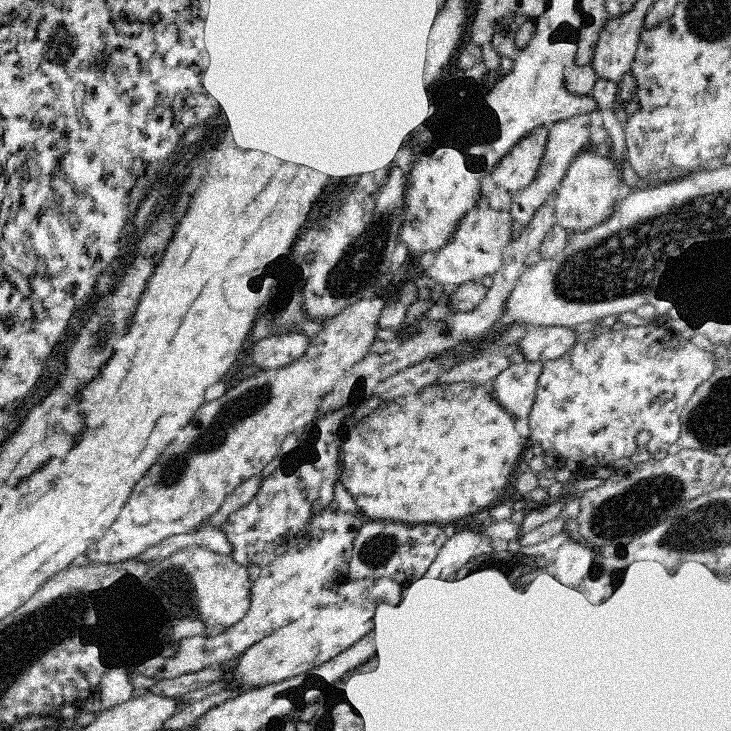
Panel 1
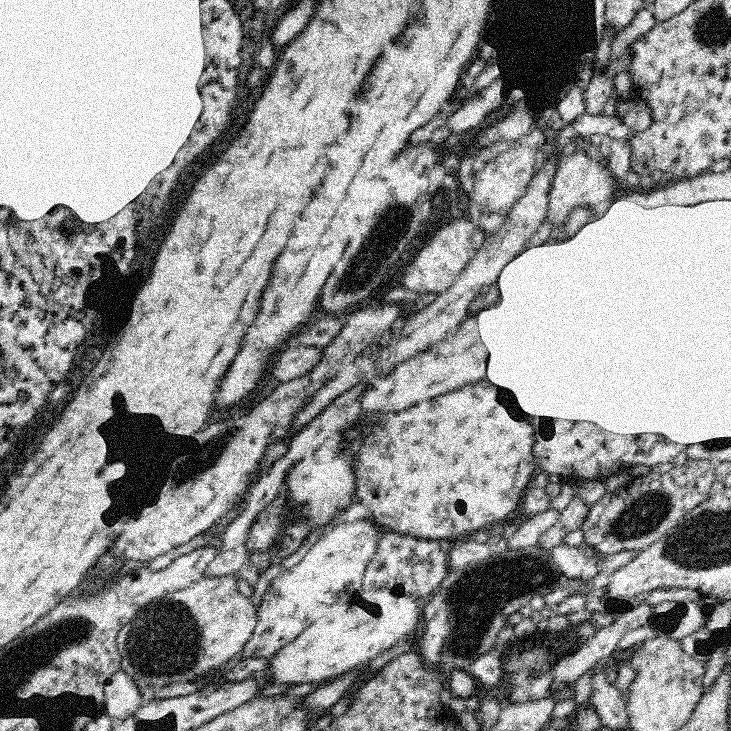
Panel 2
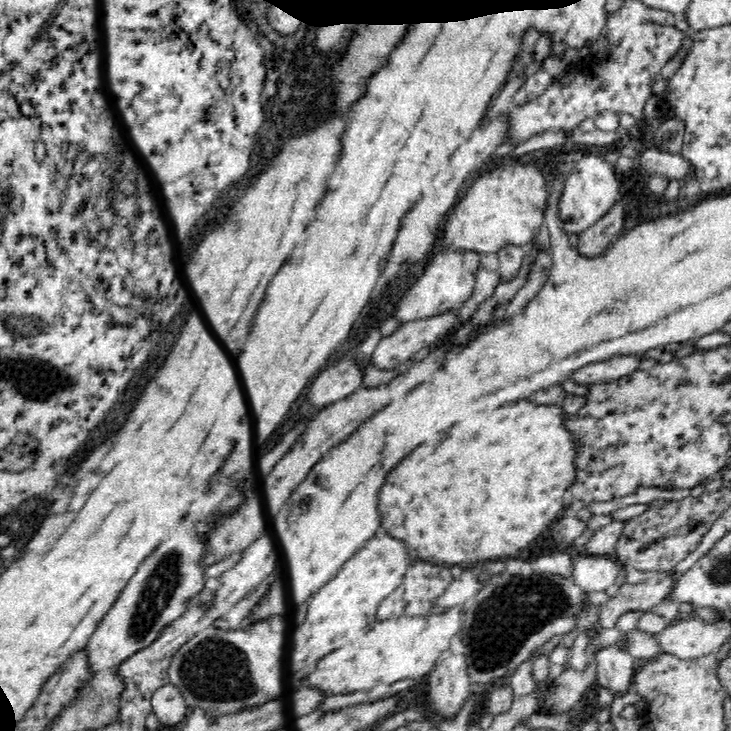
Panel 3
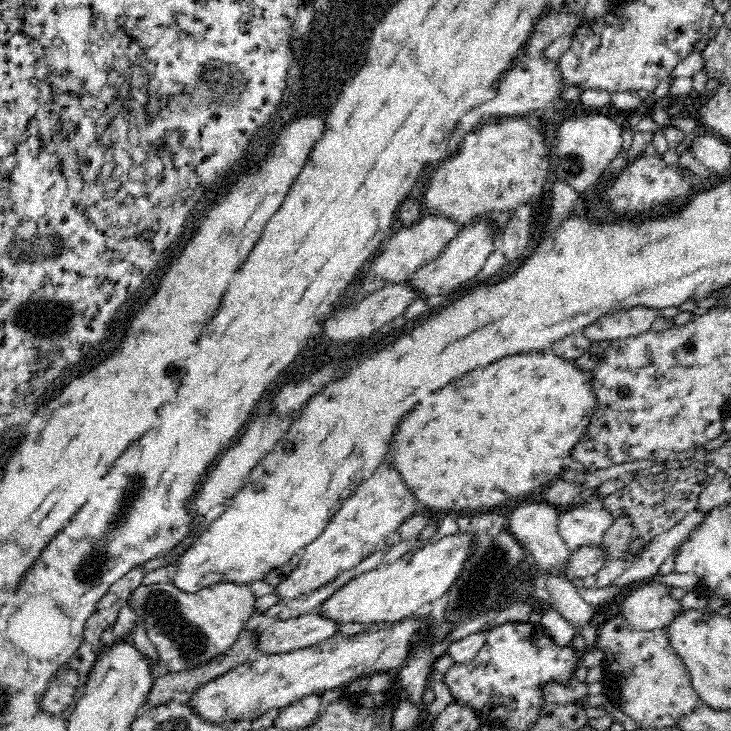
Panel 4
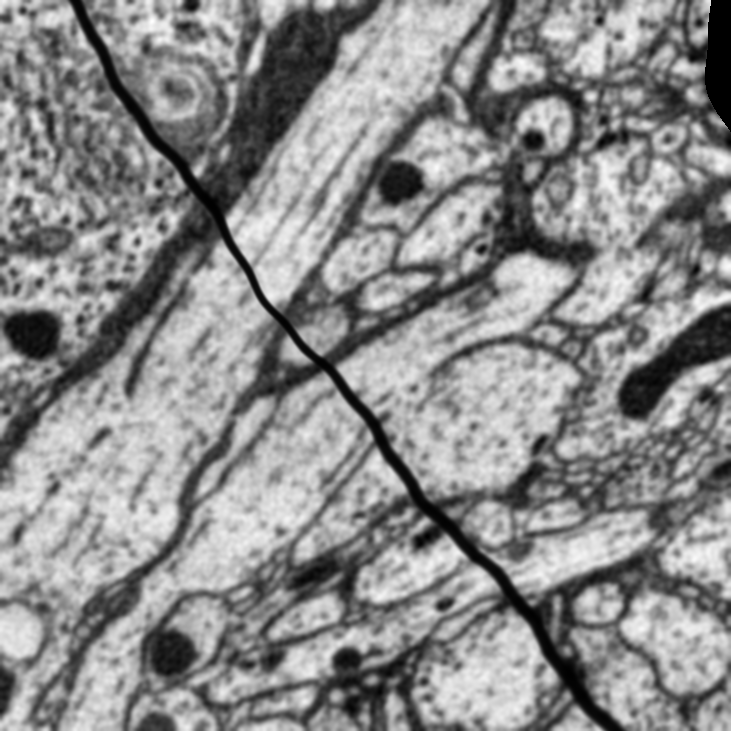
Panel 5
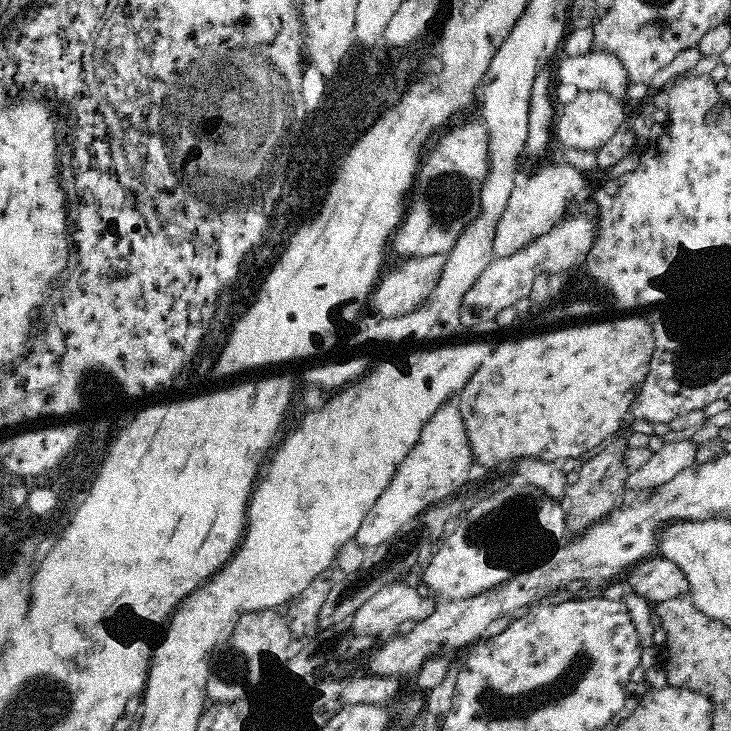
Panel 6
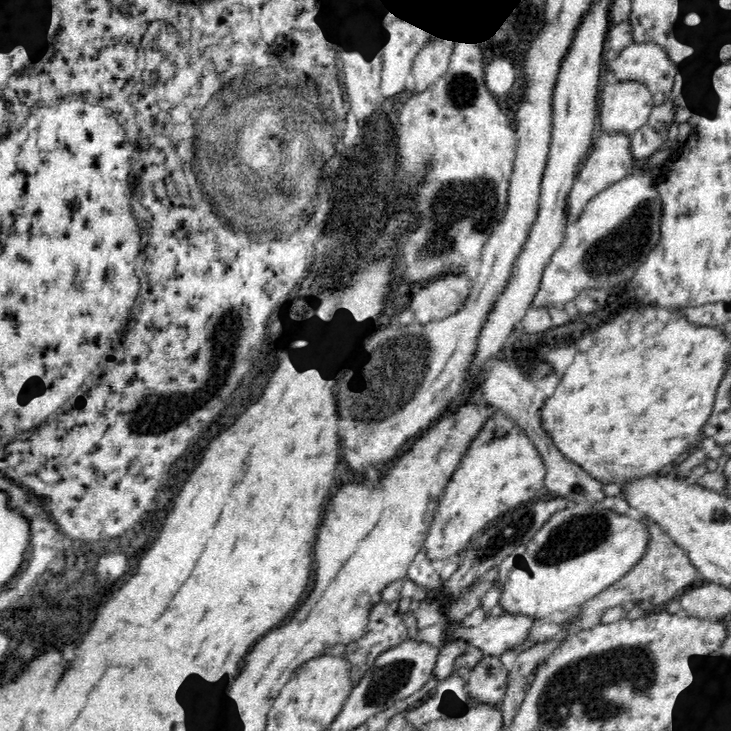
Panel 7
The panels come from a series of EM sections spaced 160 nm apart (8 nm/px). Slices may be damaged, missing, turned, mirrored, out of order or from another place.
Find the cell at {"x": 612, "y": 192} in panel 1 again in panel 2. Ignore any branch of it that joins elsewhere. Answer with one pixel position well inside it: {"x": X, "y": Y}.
{"x": 578, "y": 181}

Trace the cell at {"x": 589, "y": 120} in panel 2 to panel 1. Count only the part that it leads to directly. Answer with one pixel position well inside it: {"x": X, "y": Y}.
{"x": 444, "y": 184}

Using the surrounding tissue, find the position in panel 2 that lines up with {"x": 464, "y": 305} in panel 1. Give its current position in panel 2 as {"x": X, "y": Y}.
{"x": 454, "y": 320}

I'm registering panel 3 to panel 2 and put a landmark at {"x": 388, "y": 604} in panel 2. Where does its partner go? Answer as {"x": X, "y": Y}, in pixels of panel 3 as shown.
{"x": 396, "y": 634}

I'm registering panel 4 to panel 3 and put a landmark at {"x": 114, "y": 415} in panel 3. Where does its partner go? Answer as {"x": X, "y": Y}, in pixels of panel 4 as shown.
{"x": 78, "y": 344}

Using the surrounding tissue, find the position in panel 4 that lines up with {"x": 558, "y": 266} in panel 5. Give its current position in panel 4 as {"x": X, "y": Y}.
{"x": 606, "y": 269}

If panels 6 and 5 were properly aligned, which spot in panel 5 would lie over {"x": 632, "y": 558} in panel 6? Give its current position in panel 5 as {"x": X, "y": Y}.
{"x": 563, "y": 581}

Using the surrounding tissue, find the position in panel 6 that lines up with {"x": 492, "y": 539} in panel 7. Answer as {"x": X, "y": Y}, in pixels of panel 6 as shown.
{"x": 441, "y": 507}

